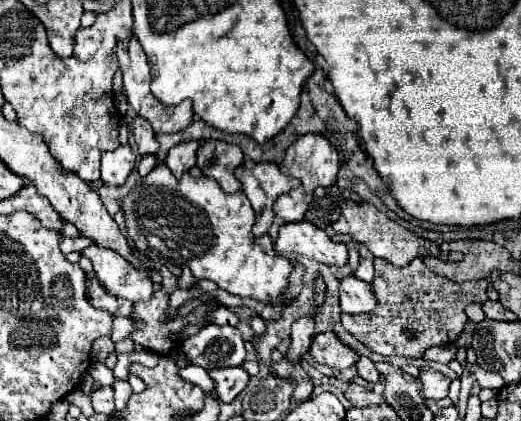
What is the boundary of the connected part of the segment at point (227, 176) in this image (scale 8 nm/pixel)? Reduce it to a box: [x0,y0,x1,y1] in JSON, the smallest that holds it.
[196,140,242,192]

